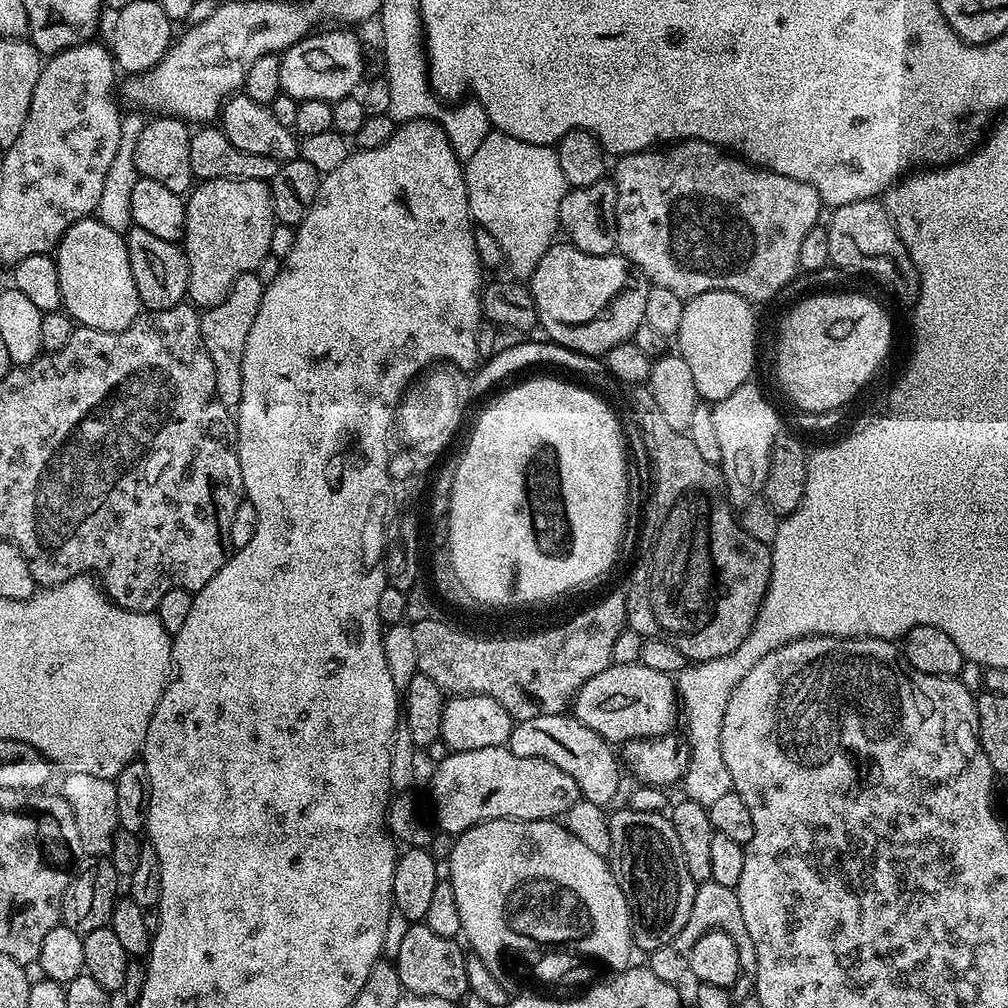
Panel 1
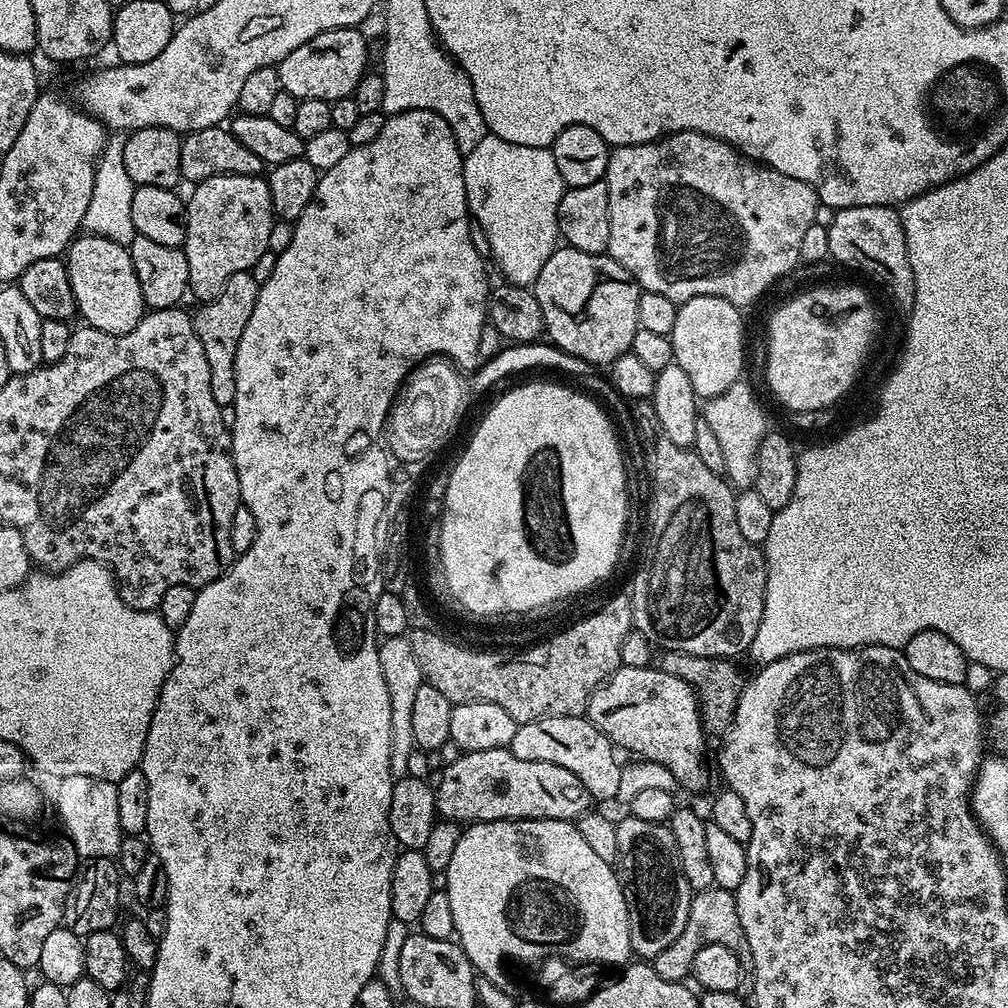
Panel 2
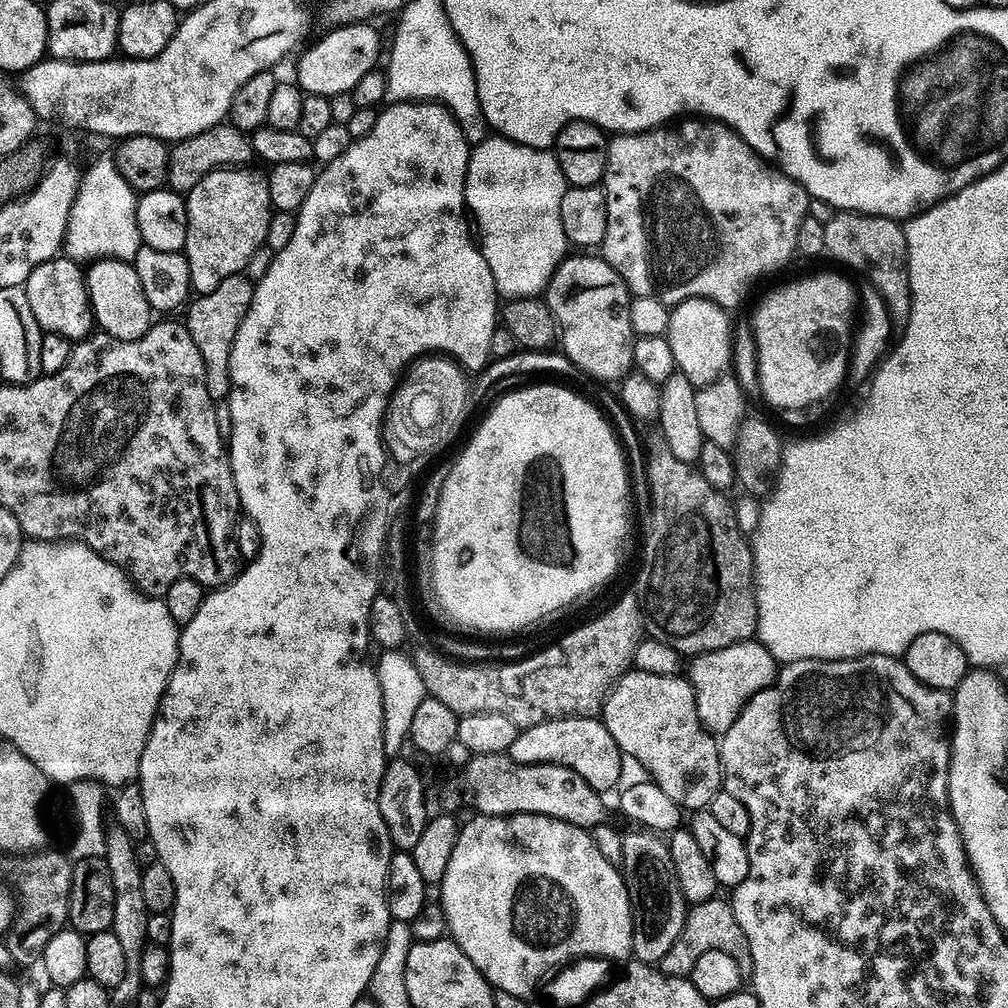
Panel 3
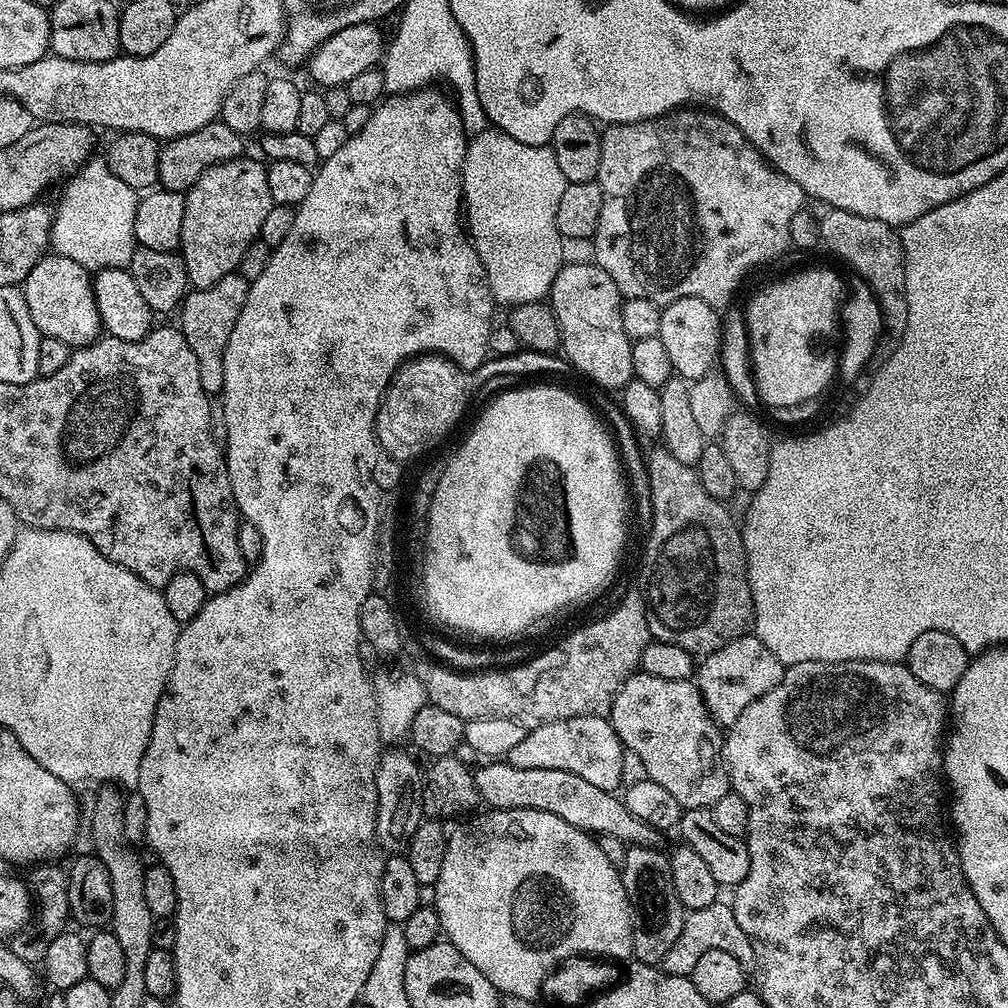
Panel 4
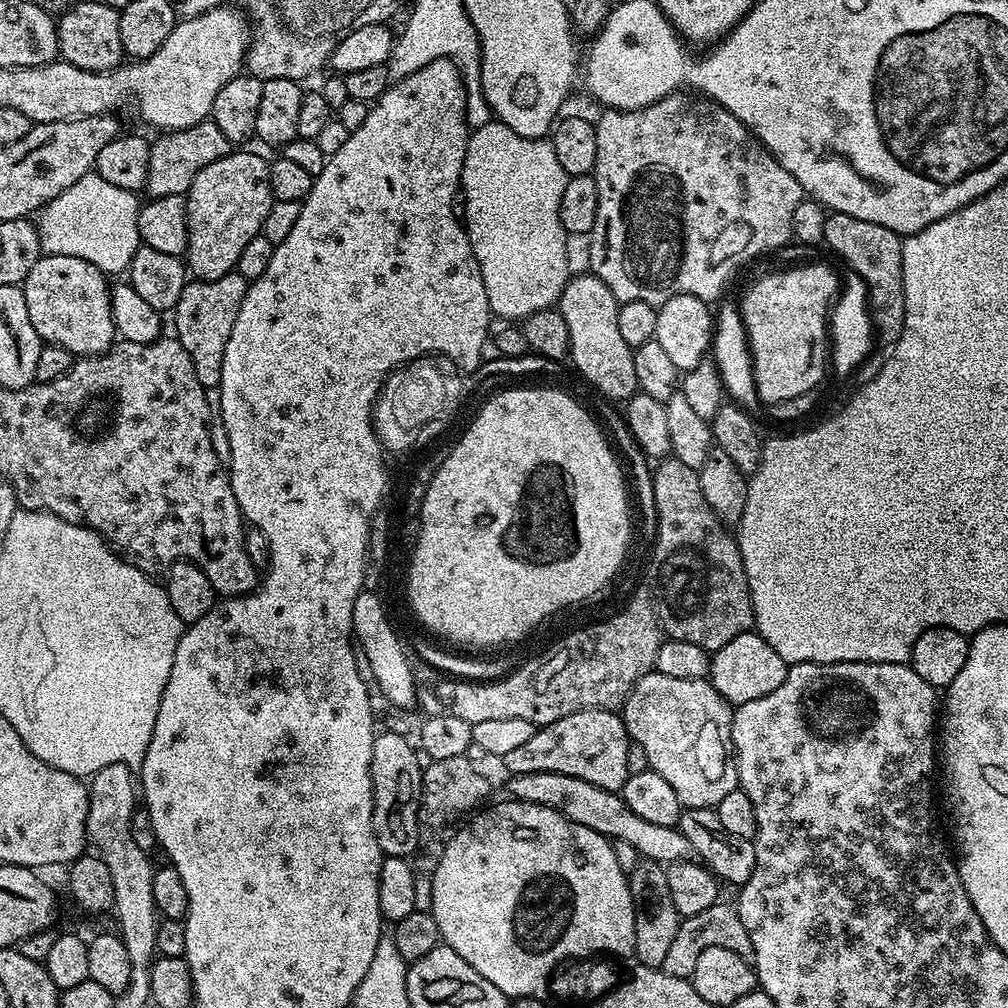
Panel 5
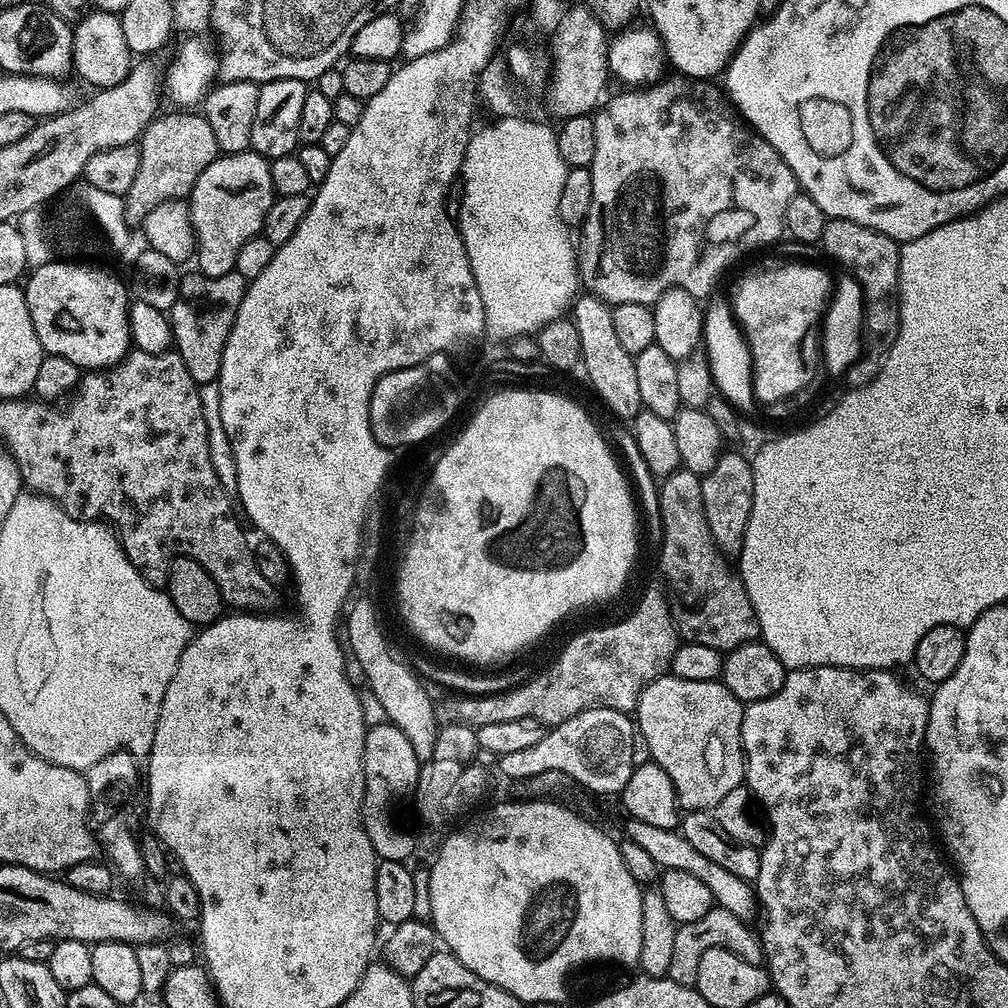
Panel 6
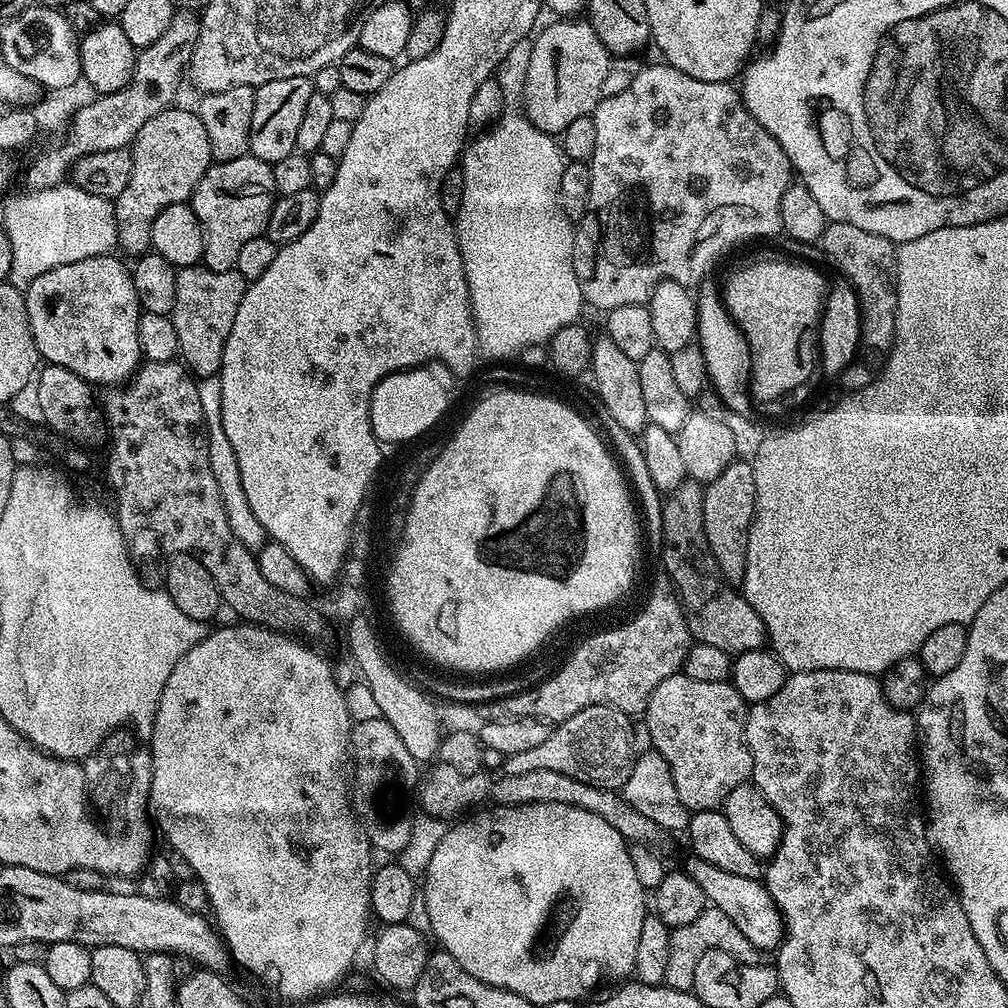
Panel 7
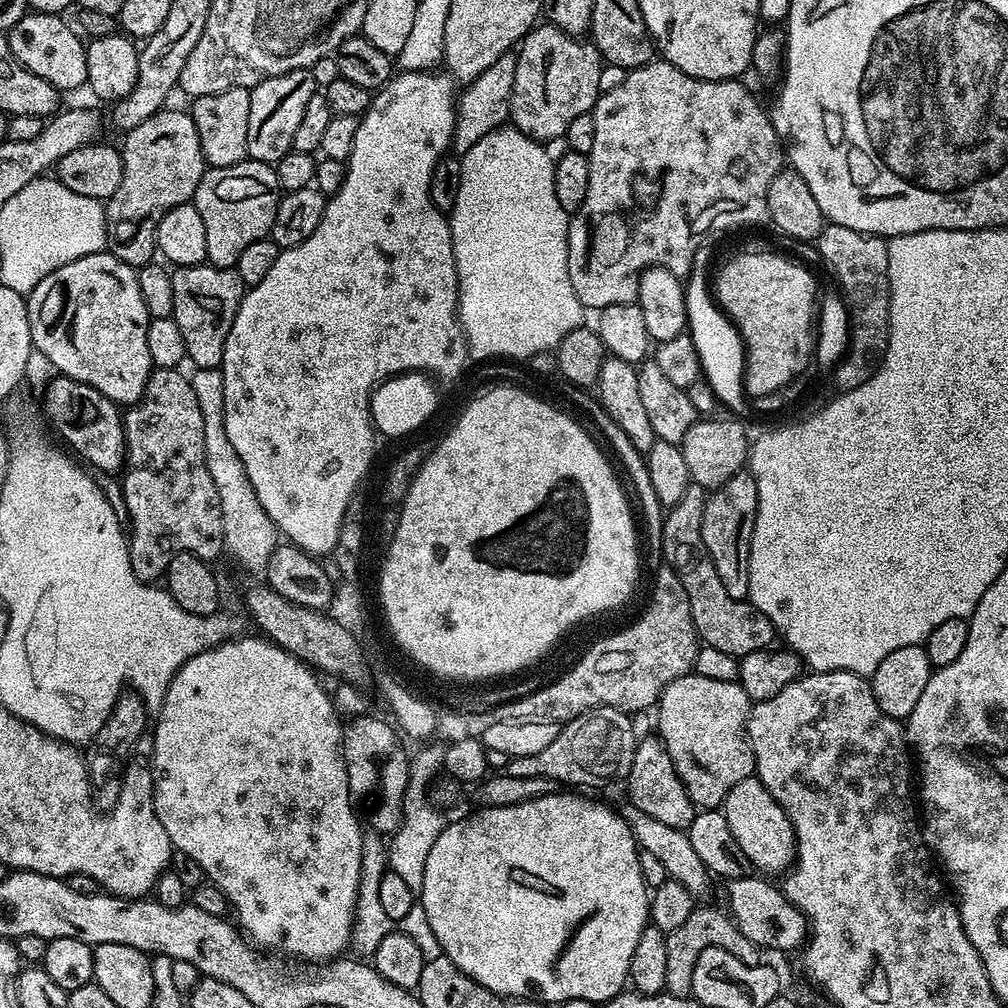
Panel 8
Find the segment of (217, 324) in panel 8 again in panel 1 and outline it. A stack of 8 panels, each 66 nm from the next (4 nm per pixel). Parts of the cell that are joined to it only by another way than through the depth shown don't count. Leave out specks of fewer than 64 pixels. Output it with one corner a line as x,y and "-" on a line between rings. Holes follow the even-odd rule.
247,272
230,286
226,298
218,302
218,306
207,309
200,317
200,337
206,346
206,354
210,354
210,362
214,362
214,386
216,397
222,406
235,410
242,398
242,354
246,350
246,338
250,335
250,326
254,326
254,318
258,318
258,306
262,306
262,294
265,284
258,282
255,272

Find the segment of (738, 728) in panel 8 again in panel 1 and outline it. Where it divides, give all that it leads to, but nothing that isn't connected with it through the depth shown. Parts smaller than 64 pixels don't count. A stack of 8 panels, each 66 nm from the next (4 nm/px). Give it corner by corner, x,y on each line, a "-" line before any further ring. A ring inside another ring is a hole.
613,662
606,670
602,670
602,674
594,674
594,678
590,678
590,682
586,682
576,691
574,715
577,720
590,726
590,730
594,730
603,740
609,742
639,740
646,736
667,736
675,729
672,727
678,724
676,686
669,673
650,670
650,666
639,662
635,664

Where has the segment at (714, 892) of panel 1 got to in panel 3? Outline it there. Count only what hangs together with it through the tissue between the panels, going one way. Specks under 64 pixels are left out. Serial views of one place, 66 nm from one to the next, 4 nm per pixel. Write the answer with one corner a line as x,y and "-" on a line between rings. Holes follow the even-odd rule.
713,898
694,904
689,907
688,915
684,918
684,925
674,938
674,946
662,954
659,969
665,976
691,977
694,970
694,962
702,958
710,950
722,950
722,954
730,954
734,962
738,962
741,981
748,982
752,979
752,959
750,958
750,946
746,942
746,934
742,934
742,926
738,926
738,918
734,918
734,910
727,899

